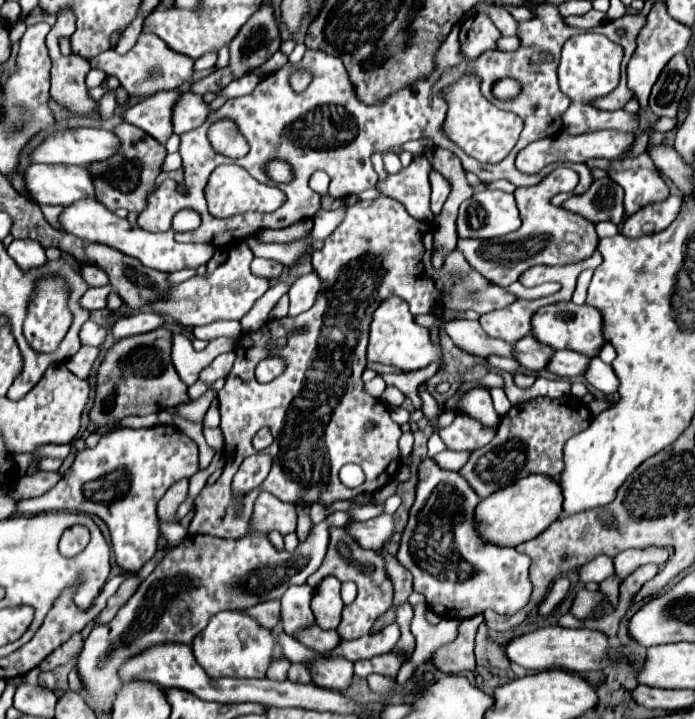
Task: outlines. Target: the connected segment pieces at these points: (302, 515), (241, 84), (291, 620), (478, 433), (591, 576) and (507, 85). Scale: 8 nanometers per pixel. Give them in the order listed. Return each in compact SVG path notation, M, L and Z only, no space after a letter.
M299 504L297 506L297 538L299 538L299 544L305 540L305 536L309 534L309 528L313 528L313 522L309 518L309 508L307 504Z
M255 72L251 74L245 74L233 82L227 84L227 88L223 88L217 96L223 96L223 98L239 98L239 96L245 96L245 94L251 94L255 90L255 86L259 84L259 76Z
M309 584L291 586L281 598L281 624L289 636L293 636L297 628L303 628L315 622L309 606L311 598L313 598L313 588Z
M457 416L447 428L439 430L441 440L445 442L447 450L473 450L477 446L485 446L495 436L493 428L483 428L471 418Z
M603 555L597 556L597 558L585 564L585 568L579 570L579 578L581 578L585 584L590 582L599 584L613 574L613 559Z
M499 80L493 86L493 94L497 98L503 98L503 100L509 100L509 98L517 96L517 92L519 92L519 84L515 80Z

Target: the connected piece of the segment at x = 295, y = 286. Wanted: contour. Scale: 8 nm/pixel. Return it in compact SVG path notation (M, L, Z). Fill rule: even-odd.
M313 272L299 276L289 288L289 298L291 298L289 316L297 316L297 314L309 310L317 298L319 290L321 290L319 276L315 276Z

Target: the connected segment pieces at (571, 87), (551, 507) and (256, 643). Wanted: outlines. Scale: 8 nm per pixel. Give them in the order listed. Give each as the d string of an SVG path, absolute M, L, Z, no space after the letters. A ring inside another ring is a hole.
M583 32L573 38L569 38L561 50L561 62L559 62L559 86L565 96L569 96L571 106L567 112L563 112L563 132L569 134L585 134L595 130L619 130L619 132L637 132L639 122L637 114L631 114L627 110L597 110L591 106L595 98L601 98L609 92L613 92L619 84L619 68L623 60L623 48L615 42L611 42L607 36L595 34L595 32Z
M533 474L517 480L517 484L493 492L493 496L483 498L481 504L477 504L477 512L473 520L477 524L481 540L489 544L517 546L525 540L533 540L551 522L555 522L561 514L561 504L563 504L563 496L559 484L547 476Z
M219 612L193 638L191 648L197 662L211 678L265 678L273 660L275 638L251 616L245 616L245 612Z

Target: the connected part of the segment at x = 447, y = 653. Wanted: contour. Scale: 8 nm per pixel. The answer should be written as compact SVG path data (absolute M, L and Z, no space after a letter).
M473 616L469 620L461 620L459 634L453 642L437 648L433 656L427 660L435 666L435 670L445 674L461 674L475 668L475 654L473 654L473 640L477 634L479 624L483 622L483 616Z

